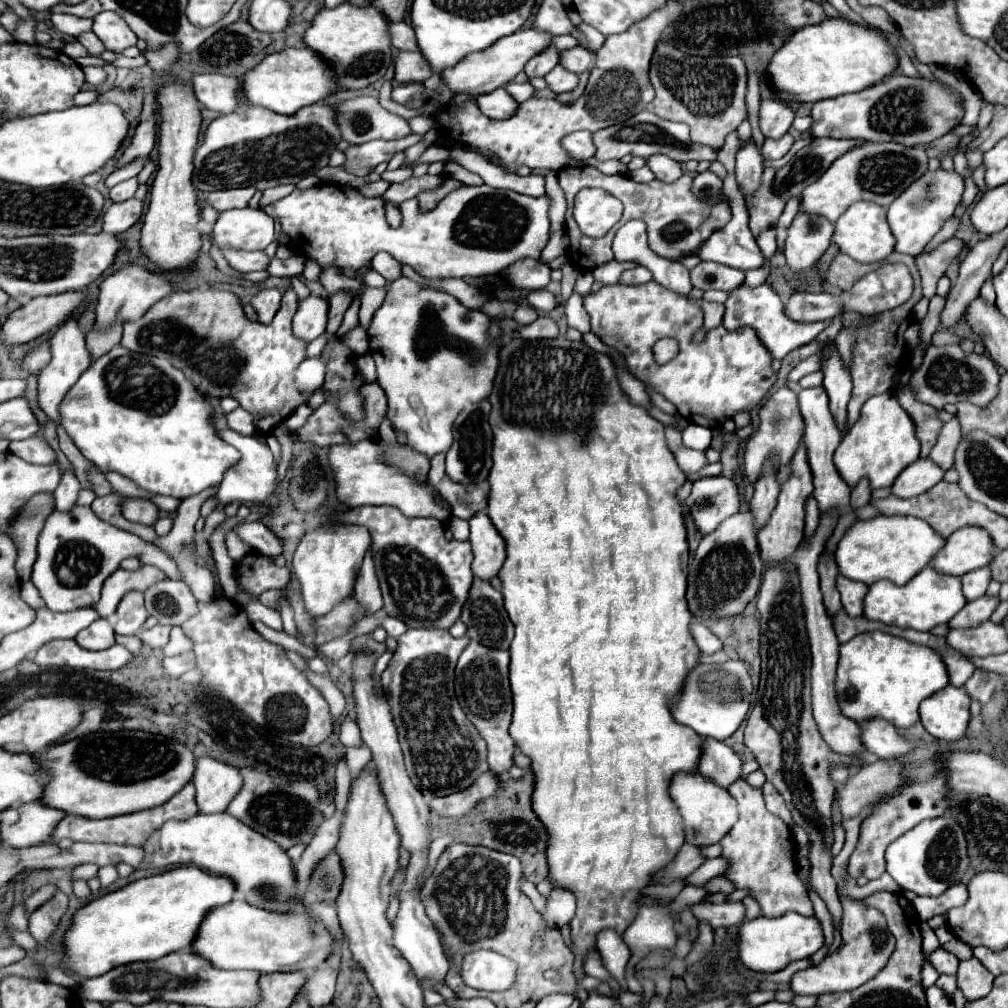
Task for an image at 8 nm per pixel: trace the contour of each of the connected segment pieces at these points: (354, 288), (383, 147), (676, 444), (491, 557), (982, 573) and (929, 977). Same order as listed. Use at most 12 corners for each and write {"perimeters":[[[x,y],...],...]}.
{"perimeters":[[[339,268],[321,270],[319,282],[329,294],[351,290],[359,294],[361,282],[345,276]],[[375,140],[345,150],[345,170],[365,178],[398,151],[419,142]],[[667,426],[667,444],[685,474],[709,464],[705,452],[685,448],[681,432]],[[479,512],[469,520],[473,574],[491,580],[505,562],[505,540]],[[987,568],[961,576],[963,594],[975,600],[985,594],[991,580]],[[925,958],[921,984],[929,988],[937,981],[938,972]]]}

